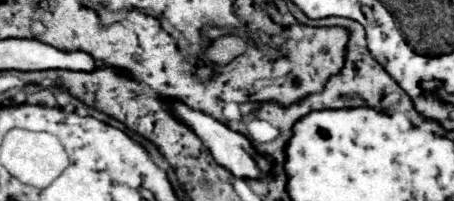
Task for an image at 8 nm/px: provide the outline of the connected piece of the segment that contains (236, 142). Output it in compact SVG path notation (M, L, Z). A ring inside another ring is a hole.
M164 98L164 102L168 104L168 108L174 114L174 118L184 122L186 126L190 126L194 130L194 134L202 140L202 144L210 150L214 160L220 166L224 166L226 170L230 170L236 178L264 178L264 174L270 174L270 166L272 164L266 158L260 158L260 154L256 154L256 150L252 150L252 144L250 144L250 140L246 136L242 136L240 132L230 130L226 124L218 122L210 114L194 110L188 104L184 104L184 102L176 100L176 98Z

